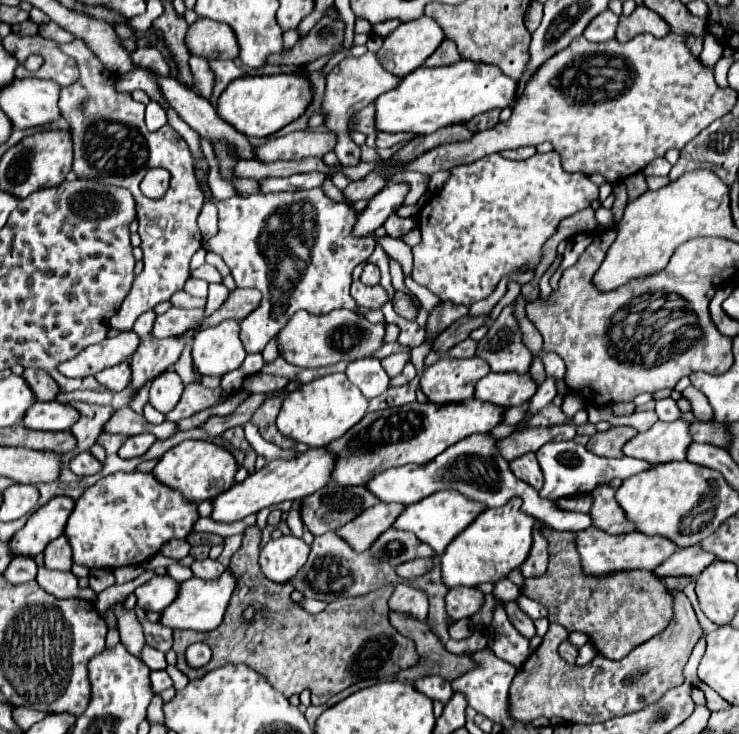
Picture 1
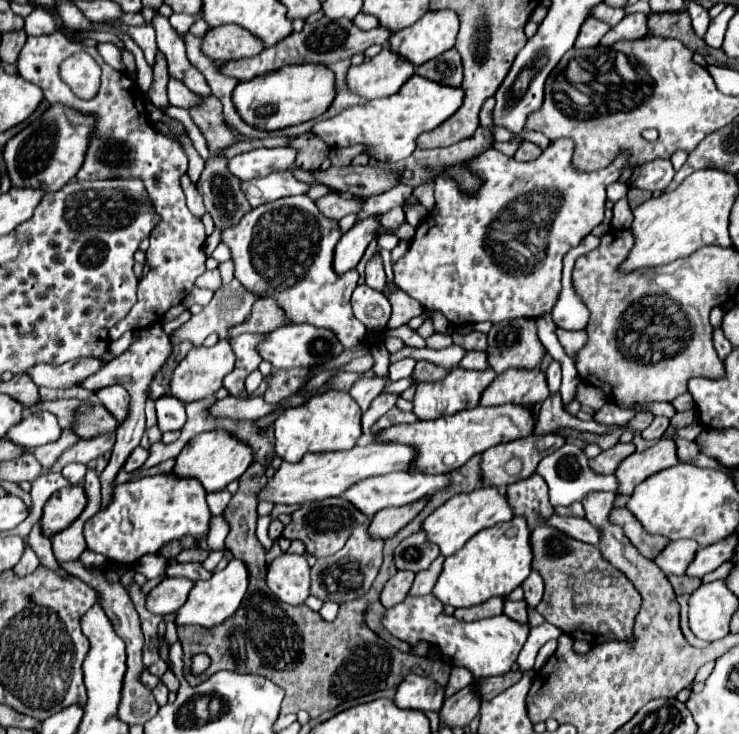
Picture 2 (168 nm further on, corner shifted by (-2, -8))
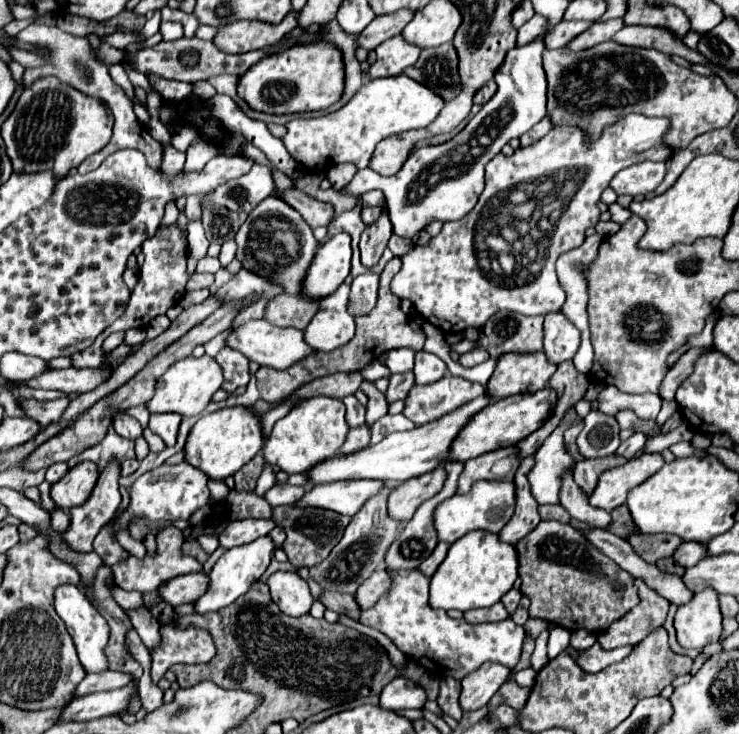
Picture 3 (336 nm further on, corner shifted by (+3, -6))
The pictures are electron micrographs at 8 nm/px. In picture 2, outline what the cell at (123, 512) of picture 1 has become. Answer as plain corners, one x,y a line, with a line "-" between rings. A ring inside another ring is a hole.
156,474
118,484
114,488
114,502
110,502
108,510
100,510
86,522
84,536
90,550
118,564
134,564
144,554
158,552
170,540
178,540
186,534
194,538
206,536
210,516
206,490
196,478

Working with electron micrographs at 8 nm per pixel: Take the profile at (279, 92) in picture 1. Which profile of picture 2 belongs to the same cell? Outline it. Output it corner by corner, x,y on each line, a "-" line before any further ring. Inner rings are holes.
294,64
240,82
234,90
234,104
240,116
260,130
280,130
286,126
314,120
328,110
336,96
334,72
322,64

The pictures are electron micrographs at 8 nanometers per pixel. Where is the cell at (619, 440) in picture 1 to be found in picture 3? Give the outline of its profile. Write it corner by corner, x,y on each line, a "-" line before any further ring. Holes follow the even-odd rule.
609,454
609,456
603,456
603,458
597,458
597,460
581,460
575,464
573,468
573,478
575,482
587,492
591,494
597,486
597,480
601,476
603,470
611,468
611,466
619,466
619,464
625,464
627,460
623,456
617,456
617,454

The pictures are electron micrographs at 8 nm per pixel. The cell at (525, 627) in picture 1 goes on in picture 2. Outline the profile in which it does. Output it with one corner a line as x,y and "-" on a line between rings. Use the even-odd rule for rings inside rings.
506,600
504,602
504,614
516,622
522,622
526,624
528,622
528,608
526,608
526,602
520,600
520,602
512,602
512,600

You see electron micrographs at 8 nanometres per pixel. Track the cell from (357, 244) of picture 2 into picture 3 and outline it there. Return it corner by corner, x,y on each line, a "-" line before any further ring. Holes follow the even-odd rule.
341,232
317,250
303,282
305,296
309,296
311,300
319,300
339,288
339,284
347,278
351,266
349,244
351,236
347,232

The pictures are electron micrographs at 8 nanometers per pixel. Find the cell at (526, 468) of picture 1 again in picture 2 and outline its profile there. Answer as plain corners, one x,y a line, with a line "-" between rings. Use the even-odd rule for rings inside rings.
538,474
510,484
506,488
506,496
514,510
514,516
526,518
530,530
544,524
554,514
554,508
548,502
546,482
542,482

